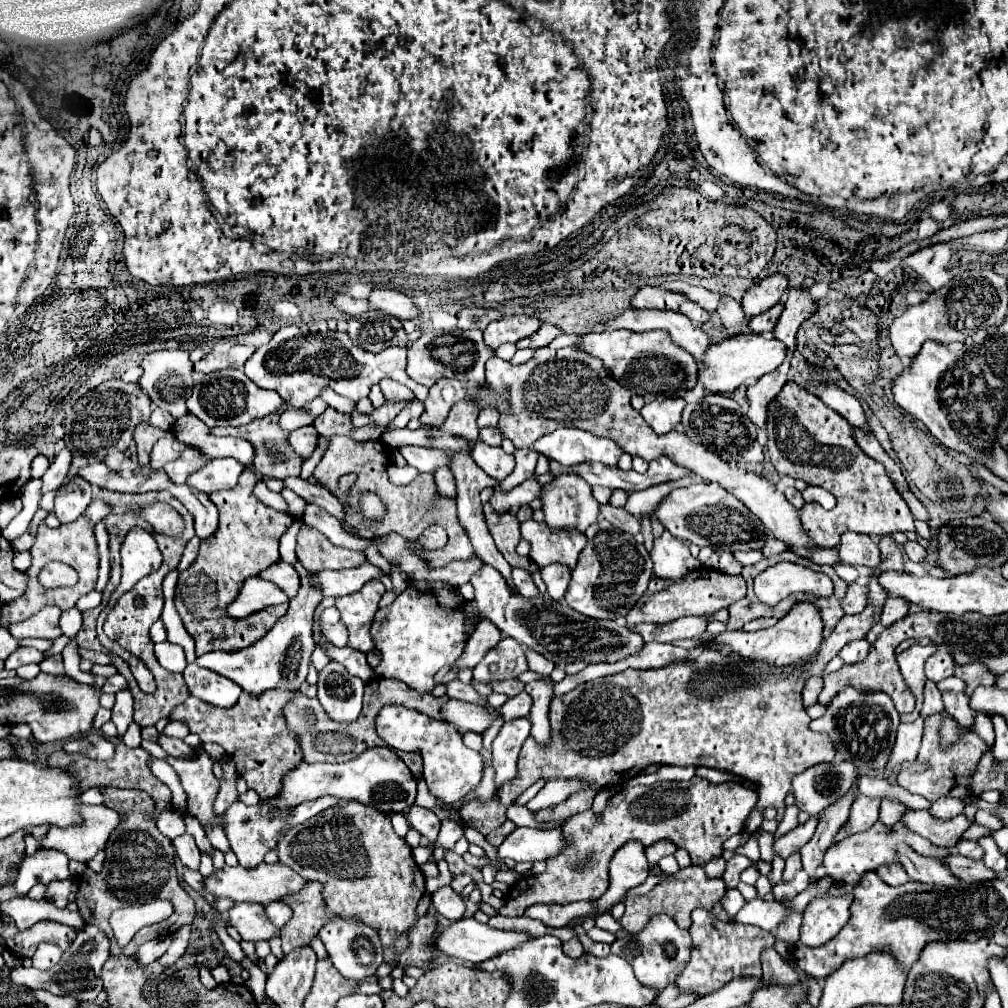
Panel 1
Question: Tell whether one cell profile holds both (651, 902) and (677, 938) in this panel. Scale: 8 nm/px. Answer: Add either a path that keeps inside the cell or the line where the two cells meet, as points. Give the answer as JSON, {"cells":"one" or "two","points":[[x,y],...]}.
{"cells":"two","points":[[623,933],[638,934],[647,928],[649,922],[655,916],[660,915],[672,918],[673,922],[676,922],[680,929],[689,930]]}

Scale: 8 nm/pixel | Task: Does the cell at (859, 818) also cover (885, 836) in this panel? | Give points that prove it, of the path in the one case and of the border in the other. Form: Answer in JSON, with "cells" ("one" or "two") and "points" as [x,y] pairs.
{"cells":"two","points":[[832,843],[843,841],[846,837],[851,837],[856,833],[867,831],[879,820]]}

